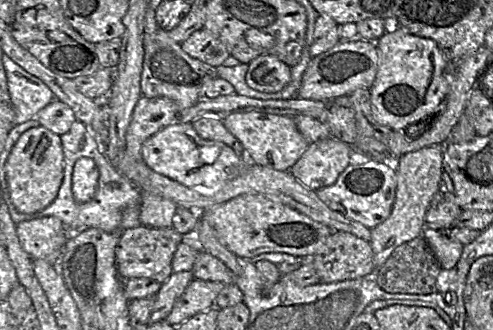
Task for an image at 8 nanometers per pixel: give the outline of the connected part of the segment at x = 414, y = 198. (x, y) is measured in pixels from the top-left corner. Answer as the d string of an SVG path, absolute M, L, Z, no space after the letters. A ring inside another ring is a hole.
M432 144L405 153L394 162L396 195L389 217L371 229L369 243L373 252L374 272L399 245L422 234L424 218L432 197L441 189L443 171L443 144Z

